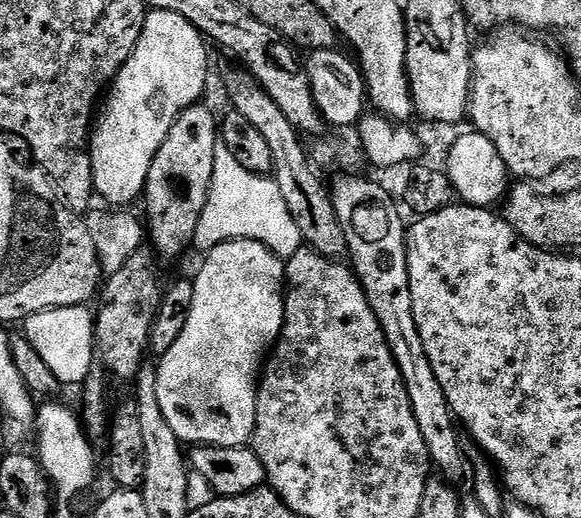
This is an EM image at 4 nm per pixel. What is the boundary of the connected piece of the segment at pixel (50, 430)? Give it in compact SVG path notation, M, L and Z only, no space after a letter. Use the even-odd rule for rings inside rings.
M56 400L49 406L39 407L35 425L40 426L40 454L38 461L48 475L57 499L72 502L79 494L84 494L96 482L96 454L81 419L68 406L59 406Z

